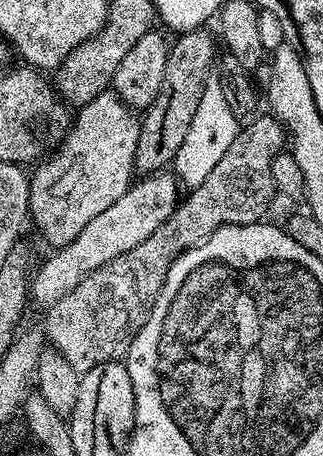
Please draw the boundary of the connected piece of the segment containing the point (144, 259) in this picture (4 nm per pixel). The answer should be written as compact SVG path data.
M257 115L248 122L249 126L238 132L235 143L227 147L223 159L215 163L211 175L199 183L199 187L189 189L189 198L178 204L177 210L155 231L155 235L149 235L143 243L137 247L111 259L105 266L91 271L81 283L69 294L63 296L55 304L48 306L45 317L45 333L56 352L63 354L67 363L79 371L95 367L99 363L108 361L121 361L126 356L135 339L135 335L147 323L147 315L167 279L167 271L171 263L180 253L186 253L191 247L207 240L221 225L250 225L262 220L272 203L273 197L278 196L275 179L272 178L272 161L283 152L287 145L287 134L280 121L272 115L261 117Z

